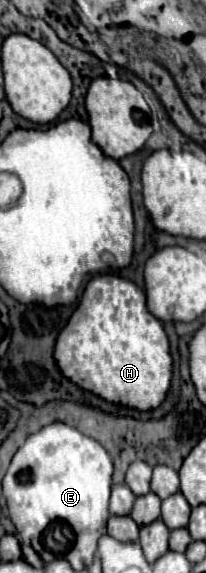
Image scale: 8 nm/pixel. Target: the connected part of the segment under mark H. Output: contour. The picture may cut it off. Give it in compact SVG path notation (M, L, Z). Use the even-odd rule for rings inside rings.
M99 275L87 283L79 307L71 315L67 327L57 337L55 361L61 373L73 383L77 383L81 389L91 389L91 393L103 397L109 403L125 405L139 411L159 407L171 387L173 359L163 323L149 313L145 293L133 281L127 281L119 275Z

